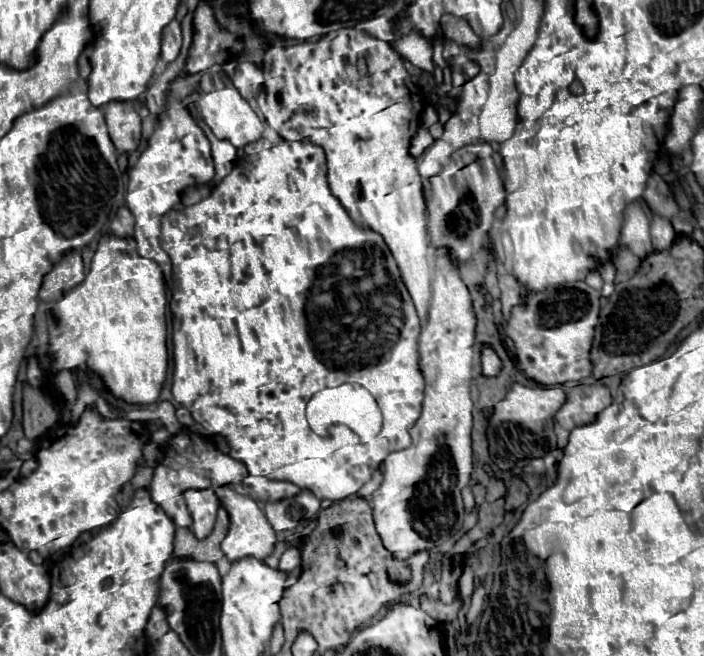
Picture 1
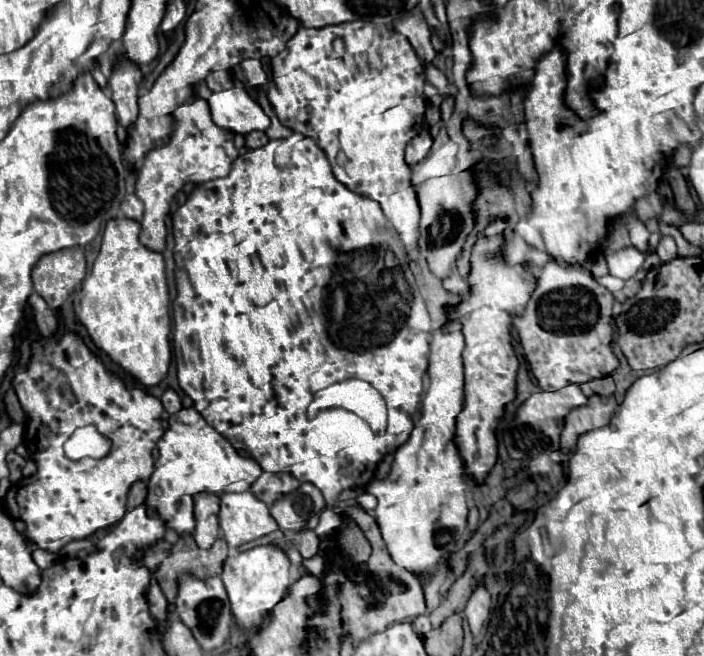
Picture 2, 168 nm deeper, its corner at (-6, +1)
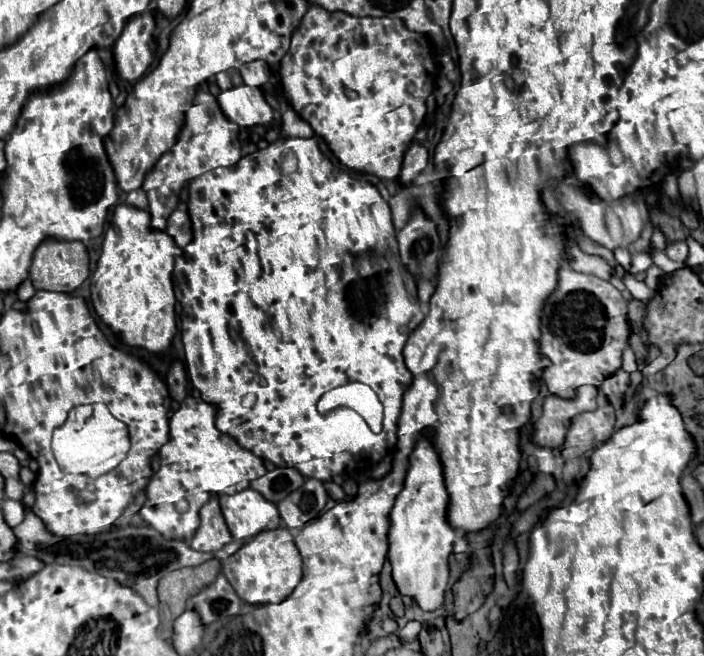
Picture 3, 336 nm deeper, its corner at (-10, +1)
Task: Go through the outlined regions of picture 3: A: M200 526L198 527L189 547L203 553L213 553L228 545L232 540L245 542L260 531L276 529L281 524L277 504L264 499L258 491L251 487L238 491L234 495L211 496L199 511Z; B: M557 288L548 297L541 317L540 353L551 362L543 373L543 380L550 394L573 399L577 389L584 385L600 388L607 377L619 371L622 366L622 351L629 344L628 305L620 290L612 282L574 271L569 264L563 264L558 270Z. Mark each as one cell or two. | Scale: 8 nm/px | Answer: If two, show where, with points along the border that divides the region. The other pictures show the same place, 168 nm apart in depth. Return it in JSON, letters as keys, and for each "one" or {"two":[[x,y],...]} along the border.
{"A":{"two":[[217,496],[221,514],[233,539]]},"B":"one"}

